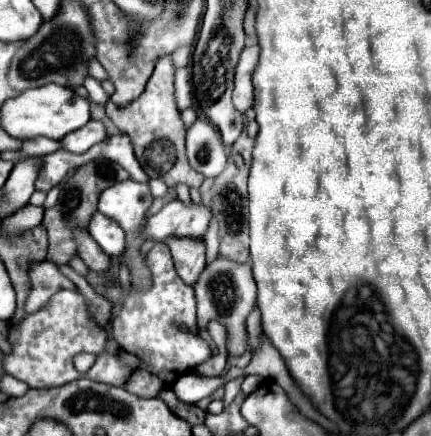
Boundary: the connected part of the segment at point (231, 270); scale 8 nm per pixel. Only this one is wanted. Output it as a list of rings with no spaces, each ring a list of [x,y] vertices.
[[[217,256],[213,262],[205,266],[197,282],[193,284],[195,298],[197,298],[197,328],[203,330],[211,320],[217,320],[225,326],[227,330],[227,354],[233,358],[239,358],[247,350],[247,330],[245,330],[245,320],[255,308],[255,298],[257,298],[257,286],[251,274],[251,266],[247,264],[237,264],[227,258]]]

